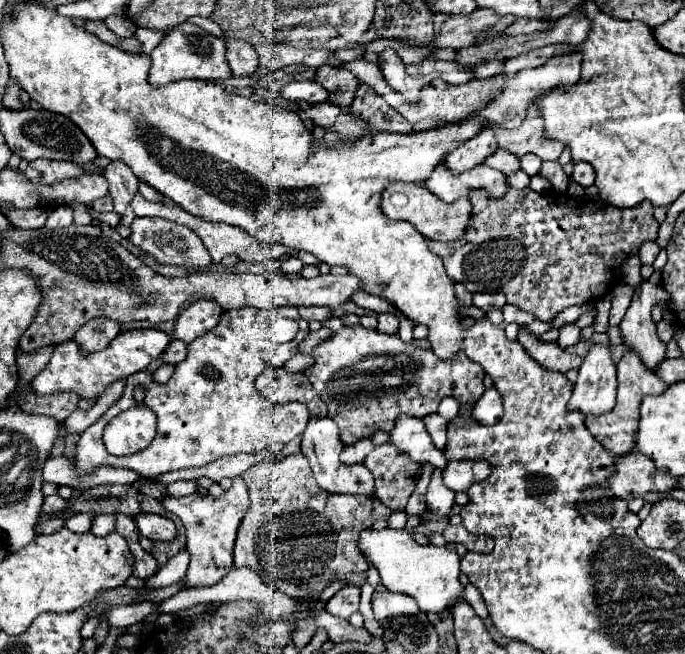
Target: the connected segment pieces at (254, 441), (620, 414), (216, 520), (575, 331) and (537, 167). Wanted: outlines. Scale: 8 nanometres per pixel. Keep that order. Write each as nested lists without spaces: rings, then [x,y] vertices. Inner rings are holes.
[[[253,306],[233,308],[223,312],[215,328],[187,344],[187,358],[175,366],[167,384],[155,384],[149,372],[129,376],[119,402],[81,434],[75,456],[77,470],[87,474],[99,466],[115,466],[129,468],[145,478],[151,478],[189,466],[199,468],[229,454],[255,454],[267,450],[273,442],[293,440],[303,434],[309,422],[309,412],[303,404],[275,406],[269,400],[263,400],[255,388],[257,376],[267,368],[283,368],[283,364],[299,352],[299,344],[309,334],[309,322],[299,316],[297,308],[277,308],[275,314],[293,318],[299,324],[299,332],[291,342],[279,344],[267,340],[267,320],[271,316],[267,316],[265,310]],[[137,386],[145,390],[145,404],[157,416],[157,436],[145,450],[117,458],[105,450],[103,428],[113,416],[135,404],[133,390]]]
[[[631,350],[617,364],[617,378],[619,378],[617,406],[609,414],[603,414],[599,418],[591,416],[591,420],[585,420],[585,426],[605,446],[605,450],[609,450],[615,456],[625,456],[635,450],[635,434],[639,430],[639,406],[641,406],[643,398],[663,394],[669,386],[655,372],[647,370],[645,364],[639,360],[639,356]]]
[[[233,478],[233,486],[219,498],[213,498],[211,494],[189,494],[183,498],[165,496],[161,506],[179,516],[187,530],[187,552],[191,554],[191,564],[183,582],[189,586],[217,584],[233,568],[233,544],[237,528],[249,510],[249,494],[243,478]]]
[[[567,324],[567,326],[561,328],[557,344],[559,344],[559,348],[567,348],[567,346],[577,344],[579,338],[581,338],[581,330],[577,326],[573,326],[573,324]]]
[[[527,154],[521,158],[521,168],[529,174],[529,176],[537,176],[541,172],[541,164],[543,160],[539,160],[535,154]]]

